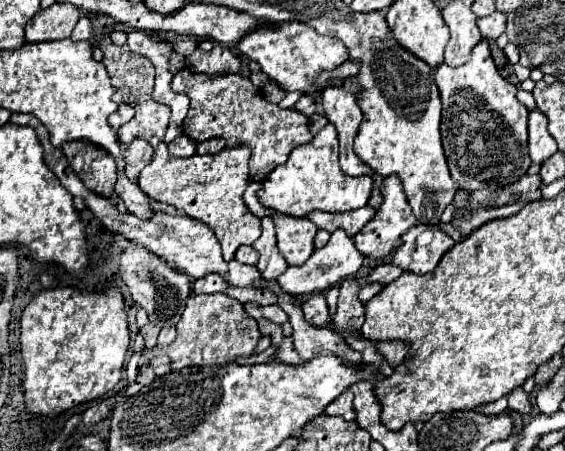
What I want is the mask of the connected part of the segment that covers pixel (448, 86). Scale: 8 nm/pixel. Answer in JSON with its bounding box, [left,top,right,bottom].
[433,38,531,192]

